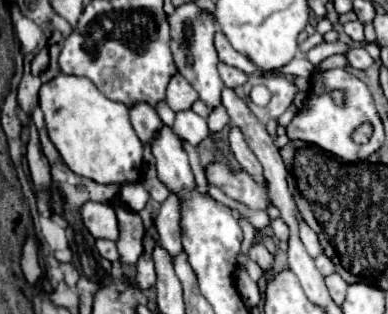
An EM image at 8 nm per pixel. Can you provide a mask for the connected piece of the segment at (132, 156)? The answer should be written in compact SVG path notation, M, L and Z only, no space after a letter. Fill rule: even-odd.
M59 72L41 86L39 106L45 114L51 142L75 174L99 184L127 184L141 180L143 146L129 122L129 108L125 104L103 96L89 78Z

